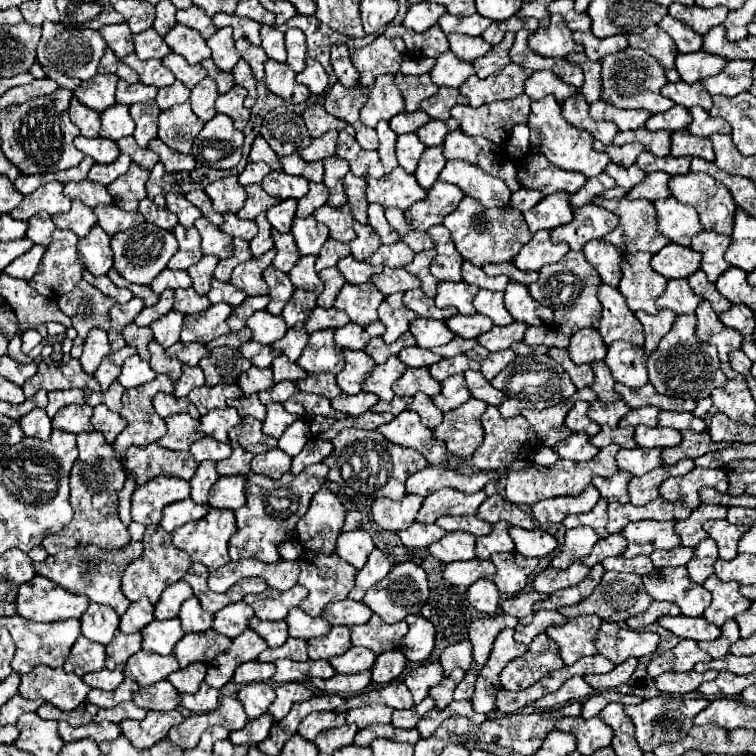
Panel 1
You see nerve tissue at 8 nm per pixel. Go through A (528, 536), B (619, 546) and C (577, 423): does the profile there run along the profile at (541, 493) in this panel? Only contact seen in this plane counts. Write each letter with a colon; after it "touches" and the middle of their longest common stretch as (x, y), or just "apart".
A: apart
B: apart
C: apart

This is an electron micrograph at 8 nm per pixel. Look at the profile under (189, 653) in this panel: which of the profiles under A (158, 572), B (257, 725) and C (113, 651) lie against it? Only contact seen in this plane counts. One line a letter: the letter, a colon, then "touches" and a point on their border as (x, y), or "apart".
A: apart
B: apart
C: apart

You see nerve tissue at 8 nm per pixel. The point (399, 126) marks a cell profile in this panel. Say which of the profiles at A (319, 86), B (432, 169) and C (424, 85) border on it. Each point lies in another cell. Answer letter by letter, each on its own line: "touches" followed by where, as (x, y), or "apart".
A: apart
B: apart
C: touches (412, 111)

